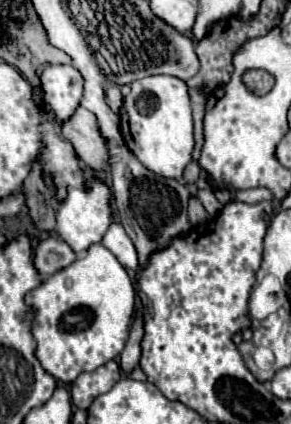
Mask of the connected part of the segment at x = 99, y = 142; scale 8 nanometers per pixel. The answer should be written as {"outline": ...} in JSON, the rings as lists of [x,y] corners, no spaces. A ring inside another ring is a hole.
{"outline":[[[80,106],[76,114],[62,126],[62,134],[74,144],[78,156],[92,170],[102,172],[108,168],[106,164],[106,160],[110,158],[108,144],[106,144],[106,138],[98,132],[96,116],[90,110]]]}

